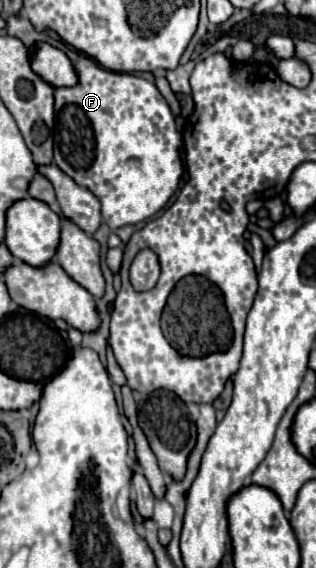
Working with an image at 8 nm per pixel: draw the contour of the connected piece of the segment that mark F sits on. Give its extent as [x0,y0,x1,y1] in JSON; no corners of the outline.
[55,54,183,230]

